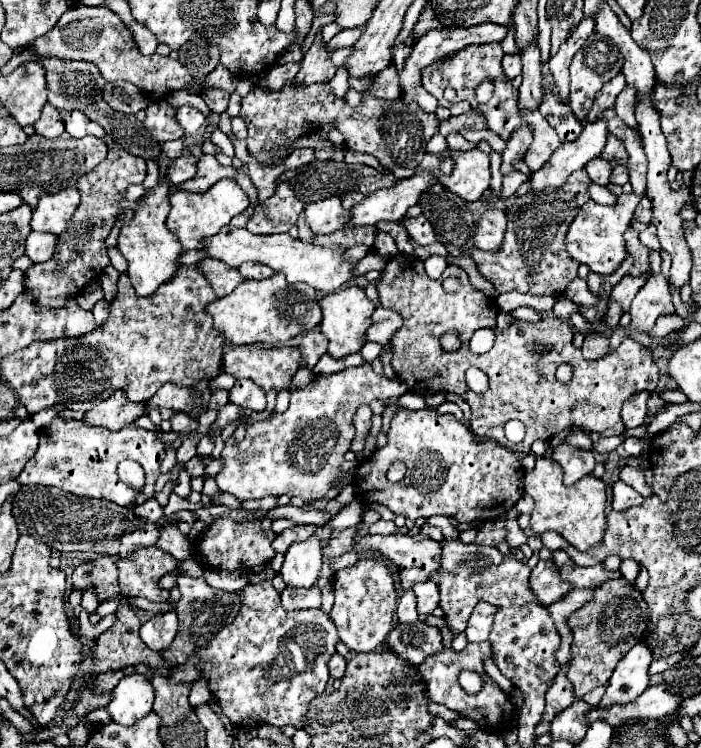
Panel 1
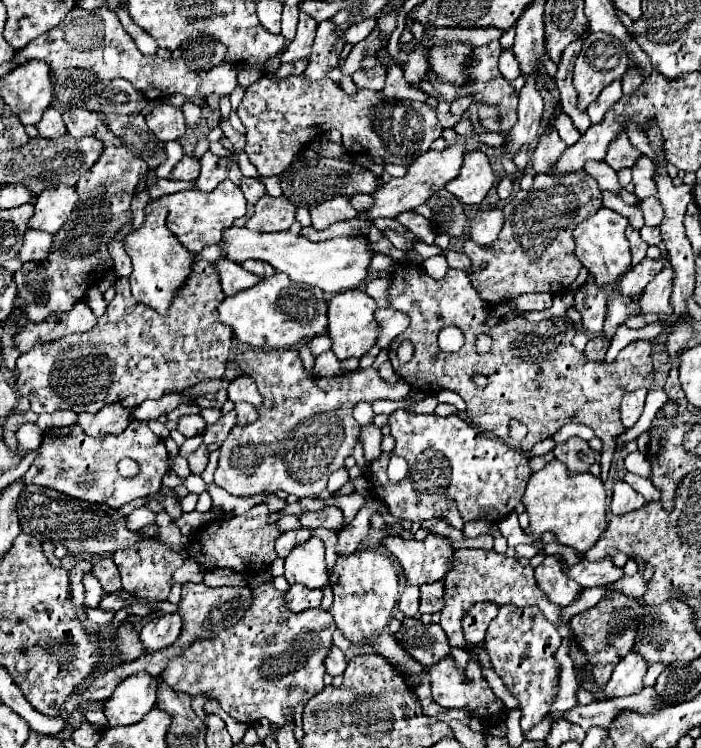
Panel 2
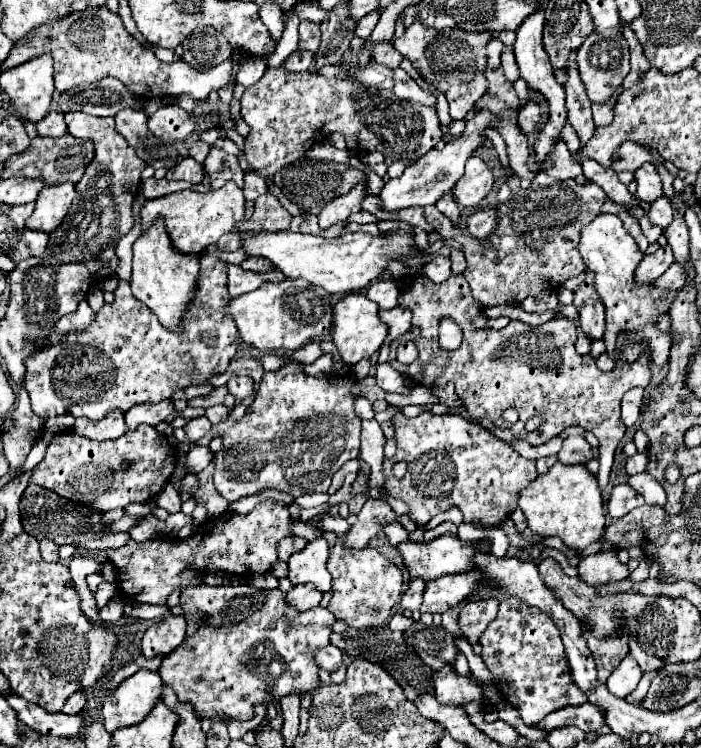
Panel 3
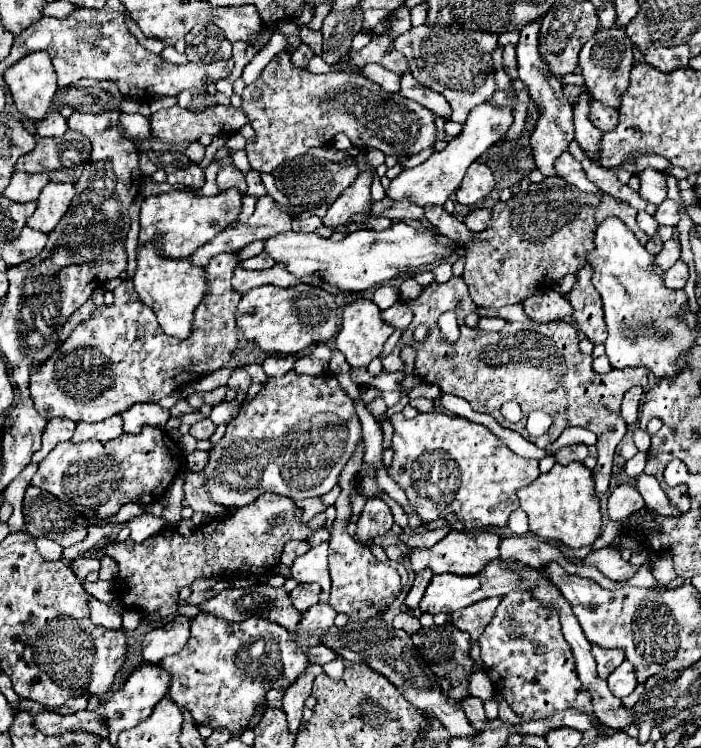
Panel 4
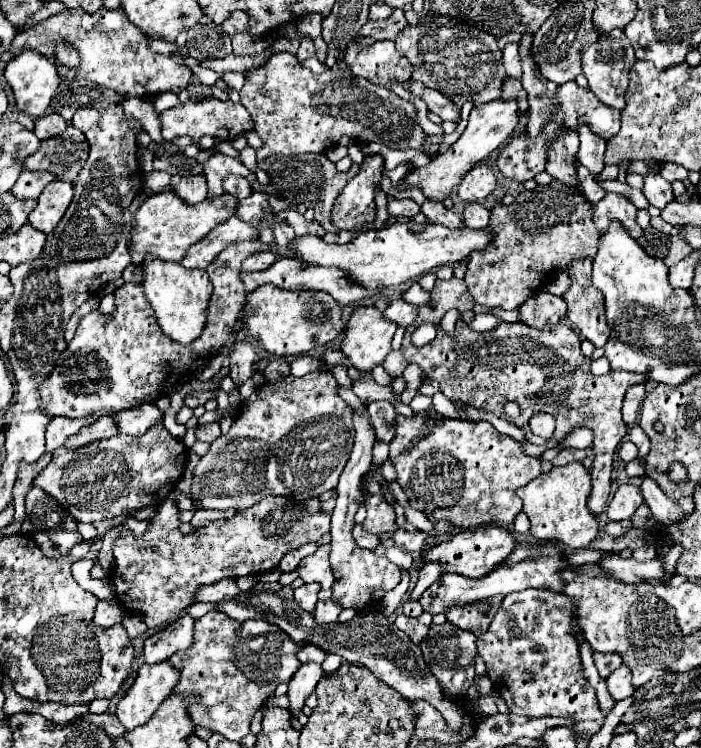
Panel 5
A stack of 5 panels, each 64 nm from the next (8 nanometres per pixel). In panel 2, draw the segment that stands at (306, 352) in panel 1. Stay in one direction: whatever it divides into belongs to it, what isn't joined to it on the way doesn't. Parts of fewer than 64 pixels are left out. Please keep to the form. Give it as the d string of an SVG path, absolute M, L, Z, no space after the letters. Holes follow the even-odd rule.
M322 334L322 336L314 336L314 338L310 338L310 340L306 340L306 346L310 348L310 352L312 352L312 356L316 358L316 356L320 356L322 352L326 352L326 350L330 350L330 340L328 340L328 336L326 334Z

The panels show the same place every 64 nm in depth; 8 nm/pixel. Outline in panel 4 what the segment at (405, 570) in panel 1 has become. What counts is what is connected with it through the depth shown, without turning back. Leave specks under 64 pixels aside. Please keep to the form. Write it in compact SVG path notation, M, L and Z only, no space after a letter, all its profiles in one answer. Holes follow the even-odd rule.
M450 530L438 544L432 548L410 548L408 560L412 564L414 572L420 572L422 568L430 568L434 574L476 574L480 572L490 560L498 558L498 540L500 534L496 532L476 532L476 534L462 534L456 530Z

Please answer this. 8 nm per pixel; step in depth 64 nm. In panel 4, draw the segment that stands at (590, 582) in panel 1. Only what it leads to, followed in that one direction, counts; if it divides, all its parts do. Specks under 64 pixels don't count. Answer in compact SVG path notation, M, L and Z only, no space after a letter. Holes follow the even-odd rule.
M612 546L590 552L584 558L584 566L598 568L606 578L610 578L614 582L622 582L622 580L626 580L626 578L630 578L632 574L638 572L638 566L632 566L630 562L622 560L620 552L616 548L612 548Z

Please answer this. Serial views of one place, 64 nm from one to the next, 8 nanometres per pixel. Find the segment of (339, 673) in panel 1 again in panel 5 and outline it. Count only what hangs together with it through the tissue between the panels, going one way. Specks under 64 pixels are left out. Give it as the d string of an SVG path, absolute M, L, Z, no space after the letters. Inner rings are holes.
M306 644L306 646L300 650L300 660L302 660L302 662L316 662L316 664L322 664L322 662L326 660L326 656L328 656L328 652L320 650L320 648L314 646L314 644Z

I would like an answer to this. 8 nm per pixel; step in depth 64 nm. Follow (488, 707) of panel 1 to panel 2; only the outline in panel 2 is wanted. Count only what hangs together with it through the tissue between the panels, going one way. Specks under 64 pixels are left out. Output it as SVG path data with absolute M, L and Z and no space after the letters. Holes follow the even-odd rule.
M474 646L470 648L470 660L468 660L468 666L466 666L466 672L460 674L456 662L452 656L446 656L442 660L438 660L436 664L432 666L426 666L426 672L430 674L430 686L432 686L432 698L444 706L444 708L462 708L466 710L468 714L476 716L486 728L488 726L496 726L500 724L500 720L504 718L506 714L506 708L502 704L502 700L492 692L492 688L488 686L486 678L482 676L482 668L478 664L478 654L480 654L480 646ZM464 676L470 680L470 684L464 682Z

